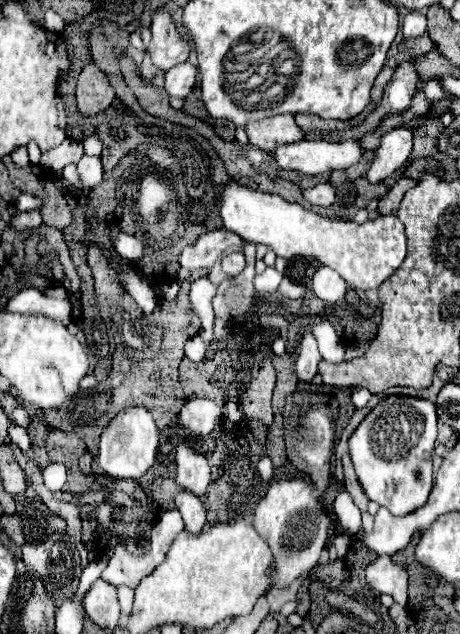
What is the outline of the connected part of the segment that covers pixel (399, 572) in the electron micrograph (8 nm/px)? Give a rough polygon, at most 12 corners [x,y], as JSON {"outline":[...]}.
{"outline":[[389,555],[369,563],[365,577],[377,593],[407,603],[407,573]]}

